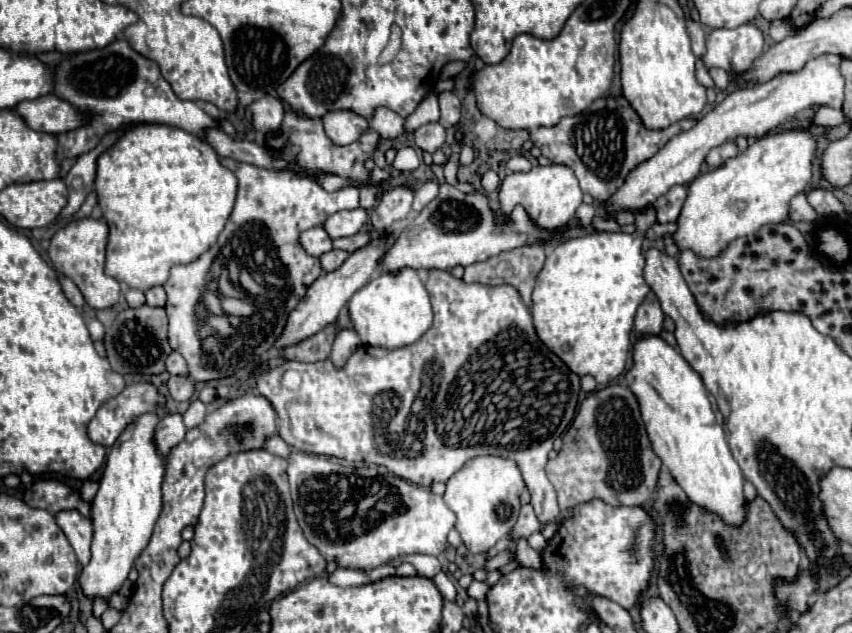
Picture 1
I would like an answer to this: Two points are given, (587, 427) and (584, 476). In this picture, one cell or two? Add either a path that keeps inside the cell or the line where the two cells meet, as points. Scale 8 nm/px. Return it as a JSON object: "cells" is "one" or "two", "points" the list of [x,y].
{"cells":"one","points":[[596,457],[578,470]]}

